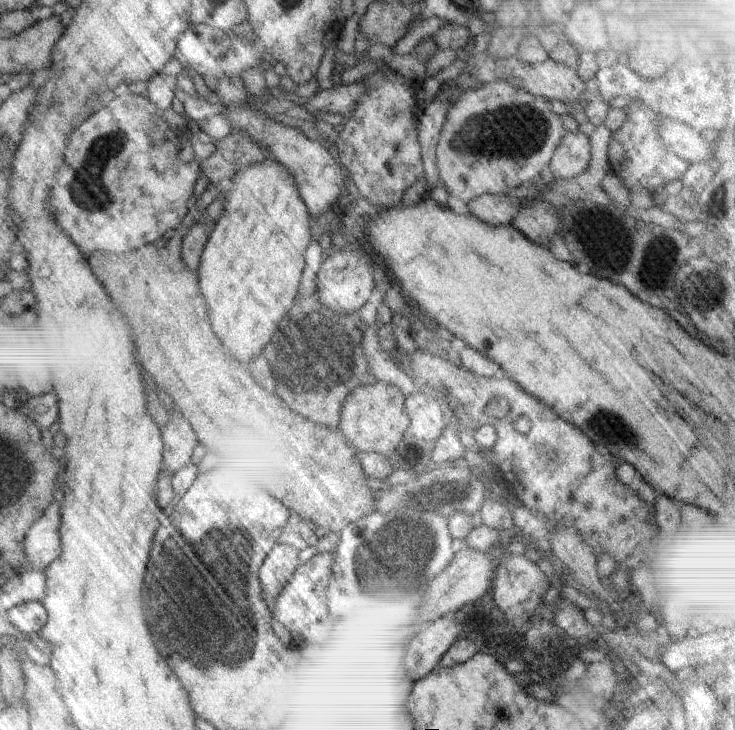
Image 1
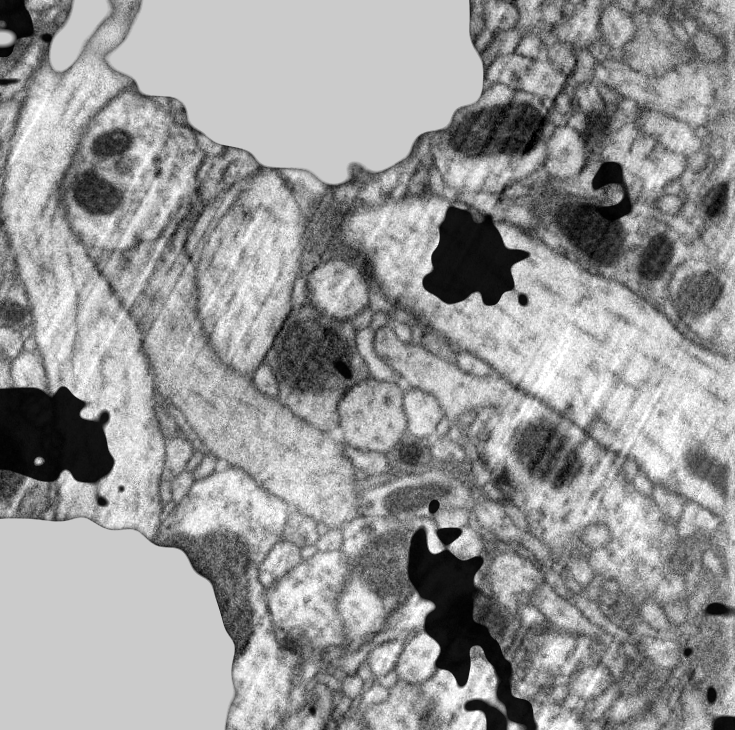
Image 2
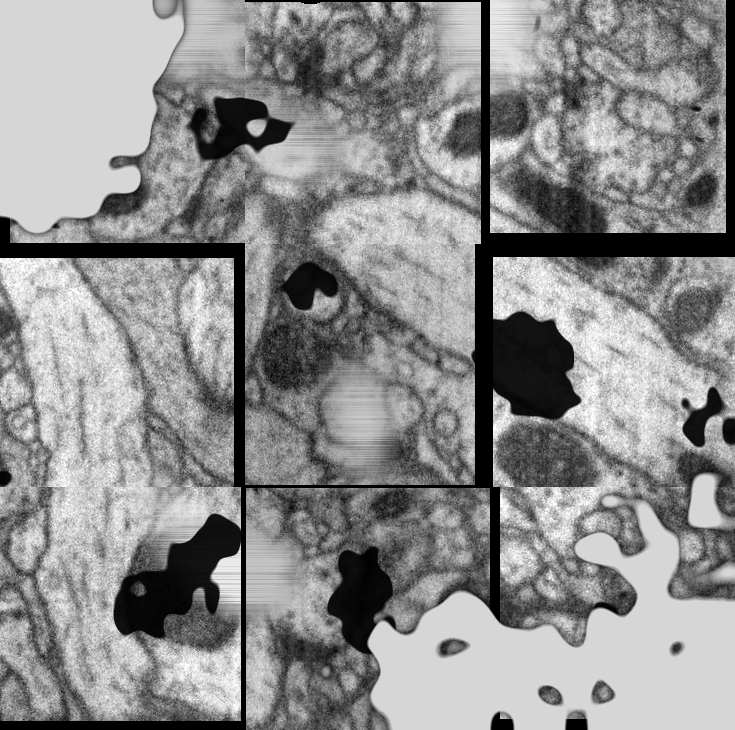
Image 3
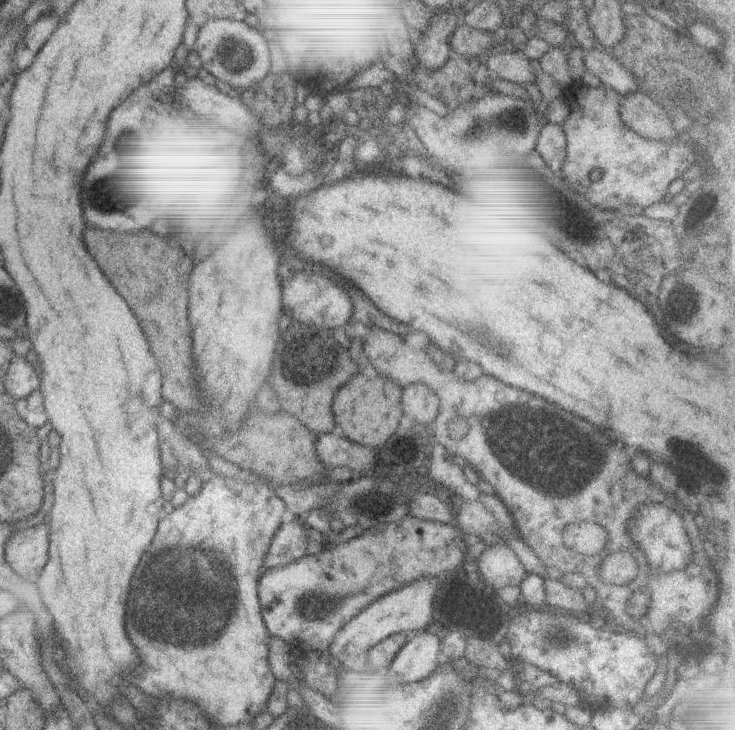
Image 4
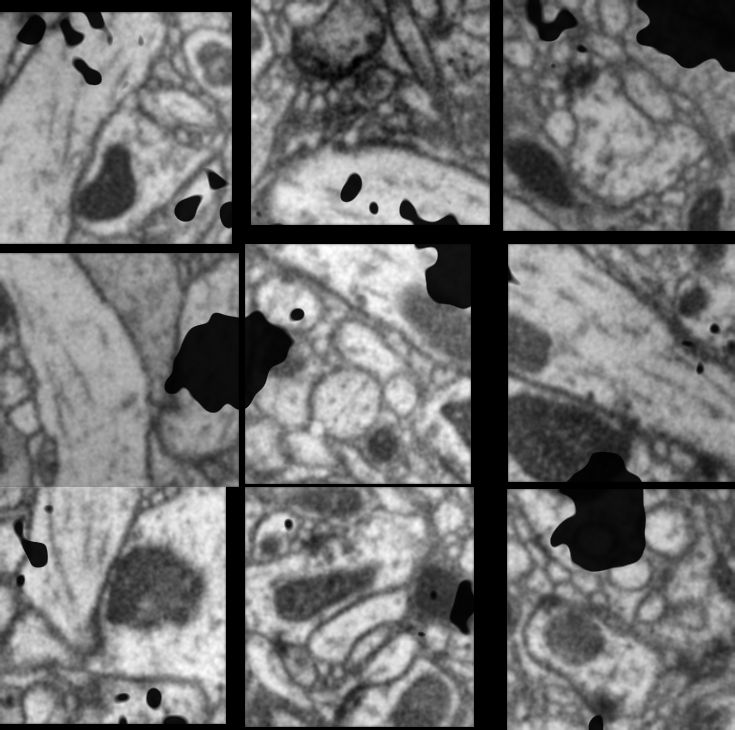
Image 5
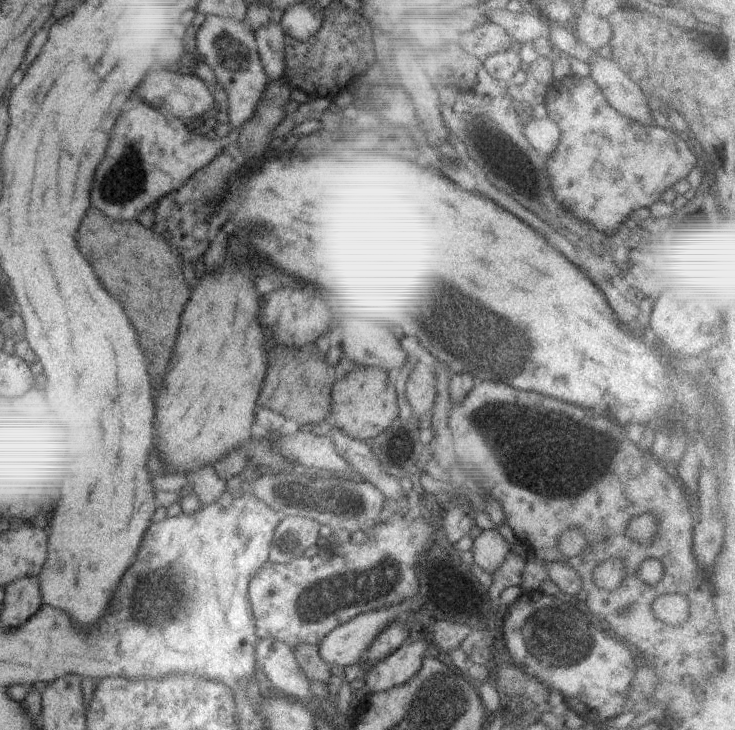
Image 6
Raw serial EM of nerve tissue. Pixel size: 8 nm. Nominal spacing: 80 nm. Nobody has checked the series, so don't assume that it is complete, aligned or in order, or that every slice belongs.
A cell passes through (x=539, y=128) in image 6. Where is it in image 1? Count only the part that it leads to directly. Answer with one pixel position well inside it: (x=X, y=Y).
(x=573, y=154)

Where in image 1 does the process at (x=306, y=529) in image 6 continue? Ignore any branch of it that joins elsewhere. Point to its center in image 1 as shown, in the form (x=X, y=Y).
(x=283, y=561)

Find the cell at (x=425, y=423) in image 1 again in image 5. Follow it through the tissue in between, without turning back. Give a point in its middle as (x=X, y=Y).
(x=402, y=392)

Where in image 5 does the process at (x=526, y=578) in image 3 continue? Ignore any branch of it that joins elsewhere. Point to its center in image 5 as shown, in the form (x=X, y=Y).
(x=512, y=562)

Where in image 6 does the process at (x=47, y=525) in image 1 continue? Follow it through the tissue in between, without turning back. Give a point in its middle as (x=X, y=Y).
(x=14, y=554)

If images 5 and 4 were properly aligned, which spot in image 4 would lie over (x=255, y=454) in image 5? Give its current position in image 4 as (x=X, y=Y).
(x=275, y=457)

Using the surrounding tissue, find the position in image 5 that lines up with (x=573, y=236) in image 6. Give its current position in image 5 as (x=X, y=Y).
(x=586, y=223)

